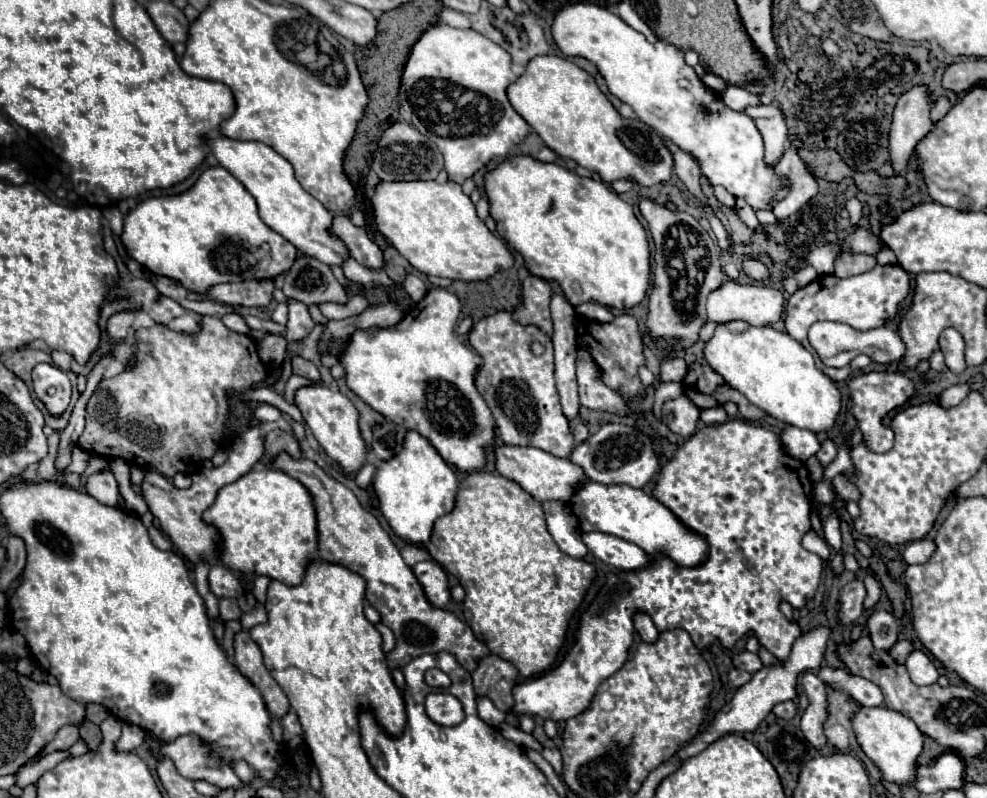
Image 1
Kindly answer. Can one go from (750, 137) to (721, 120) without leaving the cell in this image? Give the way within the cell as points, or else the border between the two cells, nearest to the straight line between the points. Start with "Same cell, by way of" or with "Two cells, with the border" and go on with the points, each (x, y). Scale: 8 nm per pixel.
Same cell, by way of (745, 127)

